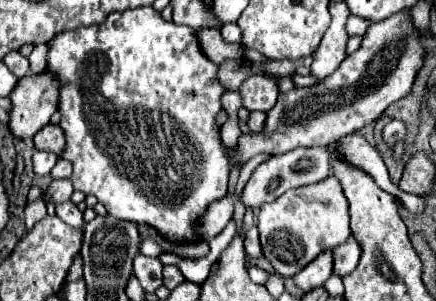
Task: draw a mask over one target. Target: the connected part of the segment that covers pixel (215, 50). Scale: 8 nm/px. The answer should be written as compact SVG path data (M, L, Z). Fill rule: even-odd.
M206 28L206 32L194 32L194 34L198 38L200 48L214 64L220 64L226 58L240 58L244 52L244 48L240 48L240 44L224 42L220 36L220 30L216 30L216 28Z

